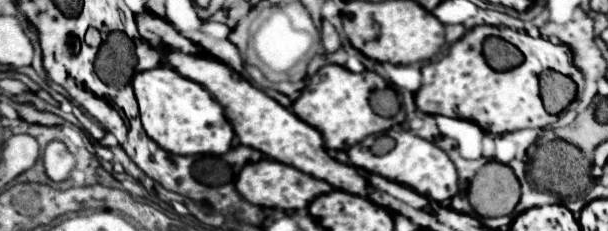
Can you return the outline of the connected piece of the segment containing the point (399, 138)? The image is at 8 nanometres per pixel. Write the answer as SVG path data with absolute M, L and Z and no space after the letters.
M395 125L389 131L389 135L397 141L393 151L389 151L385 155L375 155L363 145L353 145L347 151L351 165L355 165L359 169L367 169L369 173L379 173L381 177L387 177L391 181L399 181L401 185L407 185L407 187L415 189L417 193L423 193L425 197L431 197L433 201L439 201L439 203L449 201L459 193L457 169L455 169L453 161L447 157L447 153L443 153L443 149L439 149L431 141L425 141L425 139L413 135L411 131L403 131L403 127L399 127L399 125Z

